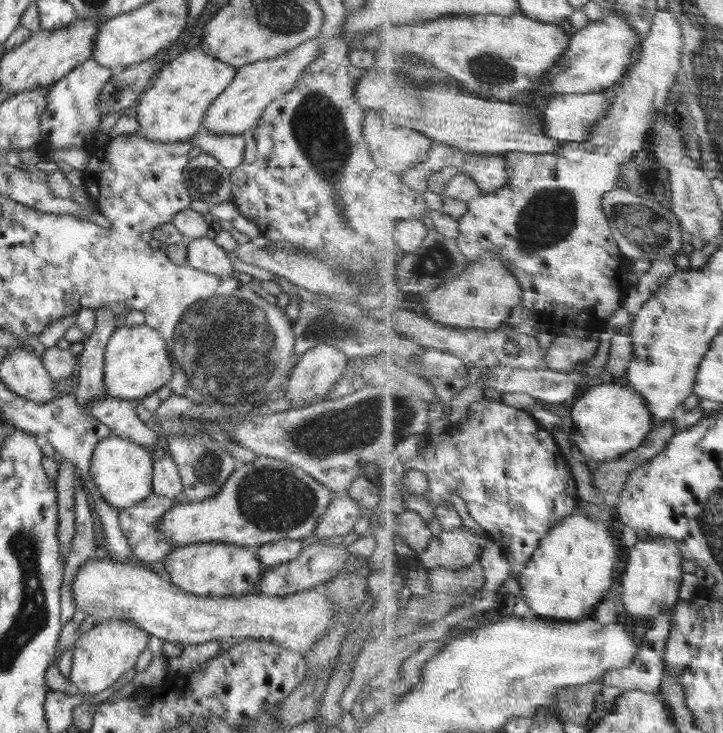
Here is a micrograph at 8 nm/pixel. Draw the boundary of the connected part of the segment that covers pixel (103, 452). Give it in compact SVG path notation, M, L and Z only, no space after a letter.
M110 436L100 439L90 458L90 475L100 495L120 512L148 498L152 492L153 462L146 447L126 439Z

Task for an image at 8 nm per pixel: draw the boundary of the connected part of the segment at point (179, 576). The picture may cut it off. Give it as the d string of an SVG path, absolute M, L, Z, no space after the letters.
M221 542L176 547L166 556L163 564L171 582L184 591L202 596L221 597L239 597L254 592L260 582L263 567L254 549Z

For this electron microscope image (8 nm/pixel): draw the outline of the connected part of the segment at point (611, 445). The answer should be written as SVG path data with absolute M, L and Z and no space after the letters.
M602 384L590 388L576 401L573 417L578 426L574 440L588 462L594 465L617 461L640 448L656 427L655 416L646 397L629 384Z

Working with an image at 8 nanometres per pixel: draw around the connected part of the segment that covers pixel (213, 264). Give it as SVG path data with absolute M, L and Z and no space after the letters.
M212 233L200 239L189 240L187 248L187 262L193 268L218 278L230 276L233 272L233 260L223 246L213 240Z

